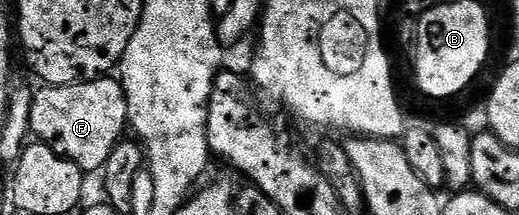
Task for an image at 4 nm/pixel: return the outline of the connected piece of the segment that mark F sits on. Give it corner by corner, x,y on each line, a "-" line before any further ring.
114,78
84,80
81,84
51,84
33,93
31,133
86,174
105,169
108,154
112,154
118,141
123,139
125,132
122,131
128,128
126,95
121,83
110,79

